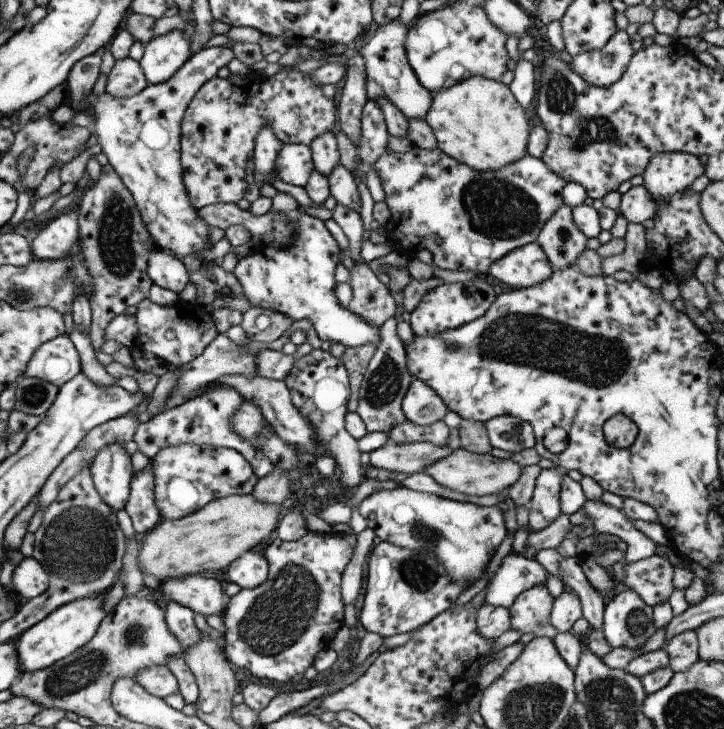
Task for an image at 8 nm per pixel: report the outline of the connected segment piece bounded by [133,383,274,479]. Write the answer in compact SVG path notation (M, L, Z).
M212 384L208 386L208 392L196 396L192 400L187 400L184 404L176 406L174 409L164 409L137 426L133 433L133 440L137 449L146 456L154 458L162 448L182 446L183 444L205 445L207 447L226 447L236 449L242 456L245 456L252 466L256 478L264 478L272 472L274 465L270 458L264 456L260 448L254 448L254 444L242 440L234 432L234 422L232 416L238 414L238 408L242 406L241 396L228 386L222 384Z

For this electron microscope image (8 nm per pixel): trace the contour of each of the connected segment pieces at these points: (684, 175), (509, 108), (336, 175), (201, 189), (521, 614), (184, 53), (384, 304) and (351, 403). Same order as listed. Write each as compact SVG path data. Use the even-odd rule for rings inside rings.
M681 152L657 154L650 159L644 171L643 186L650 192L654 204L656 204L655 210L658 210L659 206L666 208L663 205L668 203L670 196L677 195L678 192L684 192L702 174L705 174L705 167L702 166L697 156Z
M473 76L432 95L432 104L424 120L432 128L438 148L480 172L497 171L526 156L532 130L530 115L518 104L508 85L502 81Z
M342 162L340 166L336 166L336 168L330 172L328 182L332 198L336 200L337 204L350 208L350 210L355 210L360 214L362 201L360 200L360 193L358 192L358 182L352 174L344 168Z
M284 68L270 78L261 74L234 75L227 78L214 76L198 89L196 96L190 101L181 122L181 157L184 186L190 196L194 208L204 208L206 205L238 202L248 189L246 181L246 164L254 158L254 142L262 126L270 126L276 138L282 144L308 145L314 138L324 132L331 132L336 123L337 108L333 99L322 92L322 87L314 86L308 78L308 72Z
M534 586L522 592L509 608L512 617L509 630L553 639L558 633L550 622L553 602L546 586Z
M174 30L145 44L139 64L148 85L162 84L172 78L191 56L189 32Z
M360 258L360 261L354 261L349 273L349 284L352 288L349 309L352 314L364 318L376 328L399 314L400 307L392 296L386 278L374 263Z
M366 344L366 346L358 348L347 348L342 354L341 360L348 372L351 388L347 404L349 412L356 412L361 382L366 372L367 364L370 362L372 355L376 354L377 348L378 344Z

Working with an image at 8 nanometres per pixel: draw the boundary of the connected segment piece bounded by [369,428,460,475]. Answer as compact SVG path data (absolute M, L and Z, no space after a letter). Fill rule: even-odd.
M456 428L449 430L448 442L444 446L428 441L414 444L394 444L389 442L370 453L370 464L374 468L384 468L392 472L404 472L408 475L424 472L436 460L450 456L460 448L460 432Z

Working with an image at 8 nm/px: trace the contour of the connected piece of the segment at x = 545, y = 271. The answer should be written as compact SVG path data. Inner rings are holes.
M537 242L521 246L508 255L490 264L489 275L515 289L542 284L554 274L554 268L542 247Z

